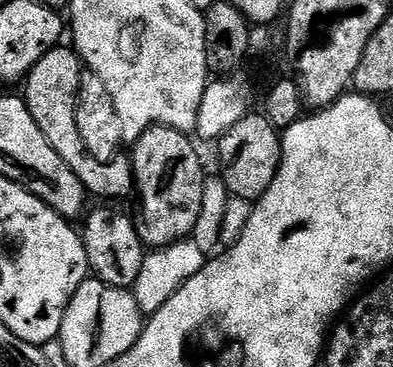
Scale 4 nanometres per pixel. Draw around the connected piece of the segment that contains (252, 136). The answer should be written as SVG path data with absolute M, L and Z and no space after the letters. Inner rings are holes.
M249 113L229 133L225 133L222 139L218 140L219 167L221 178L227 187L228 196L237 199L249 199L258 201L273 185L273 177L277 177L281 157L283 156L283 141L280 132L270 123L263 113Z

